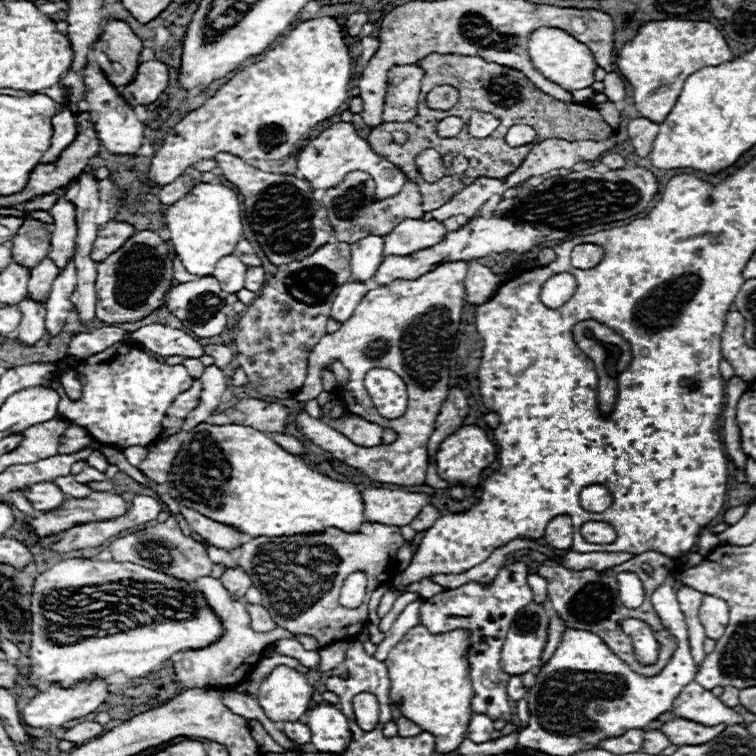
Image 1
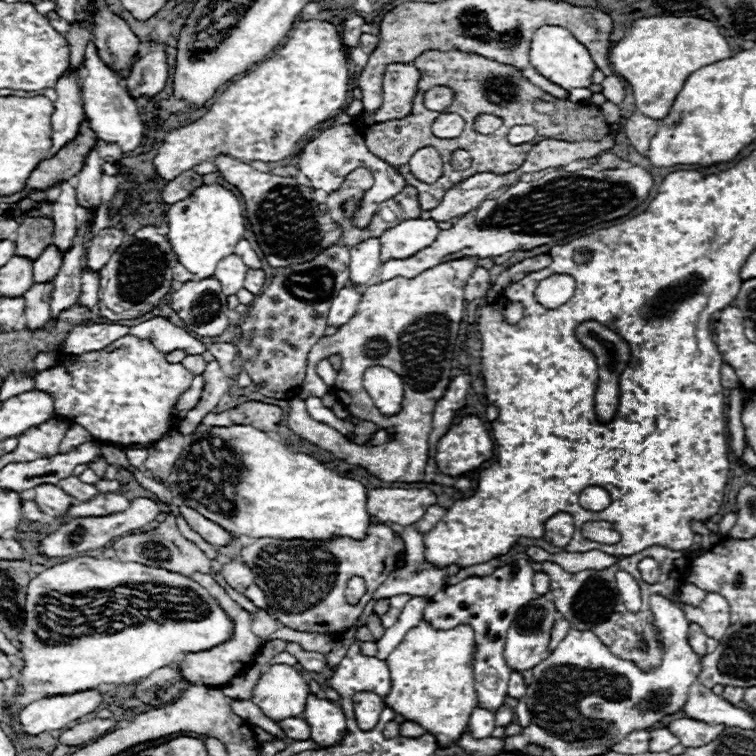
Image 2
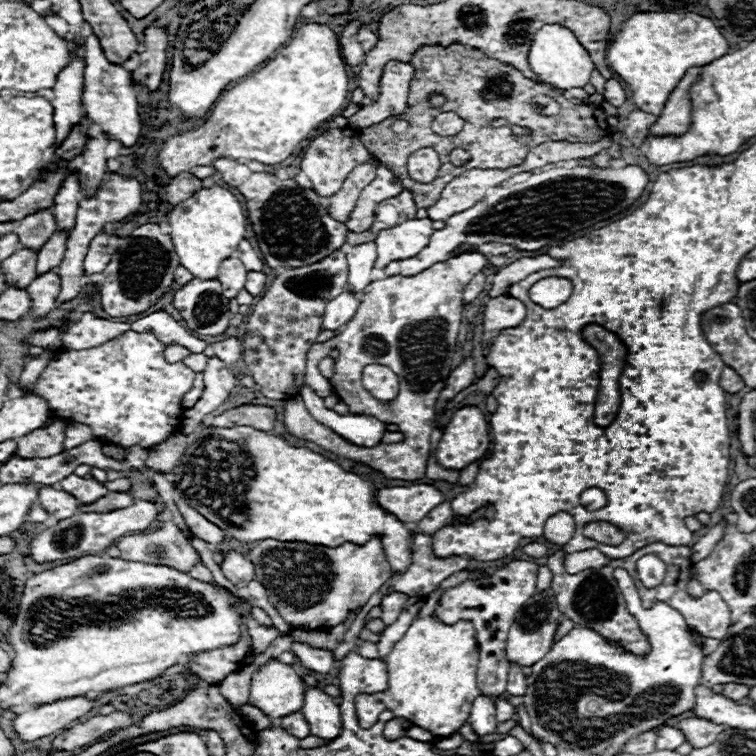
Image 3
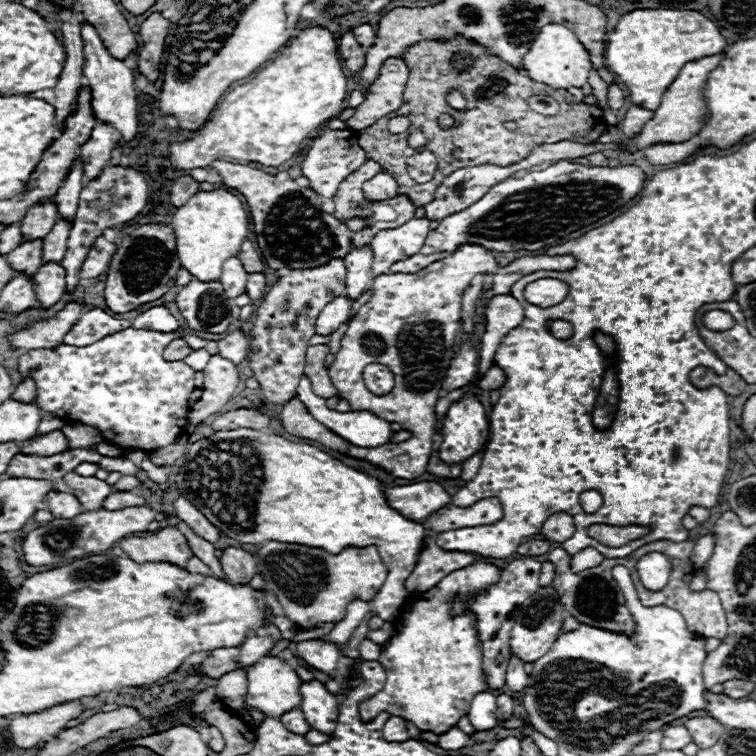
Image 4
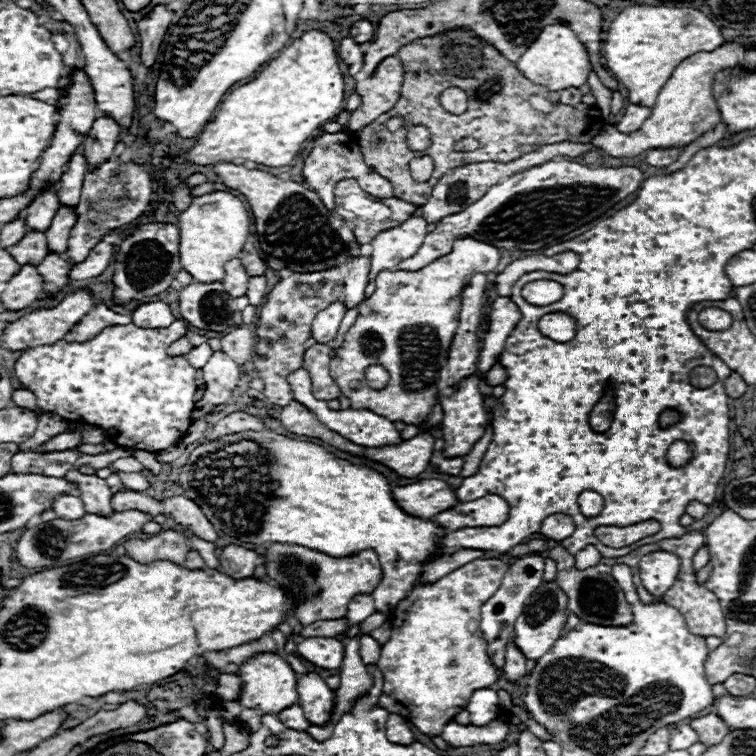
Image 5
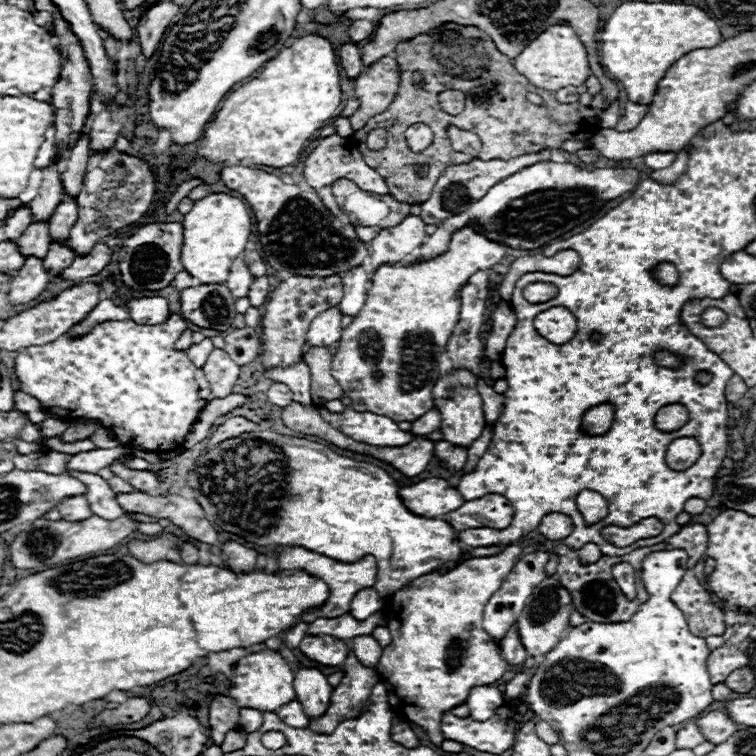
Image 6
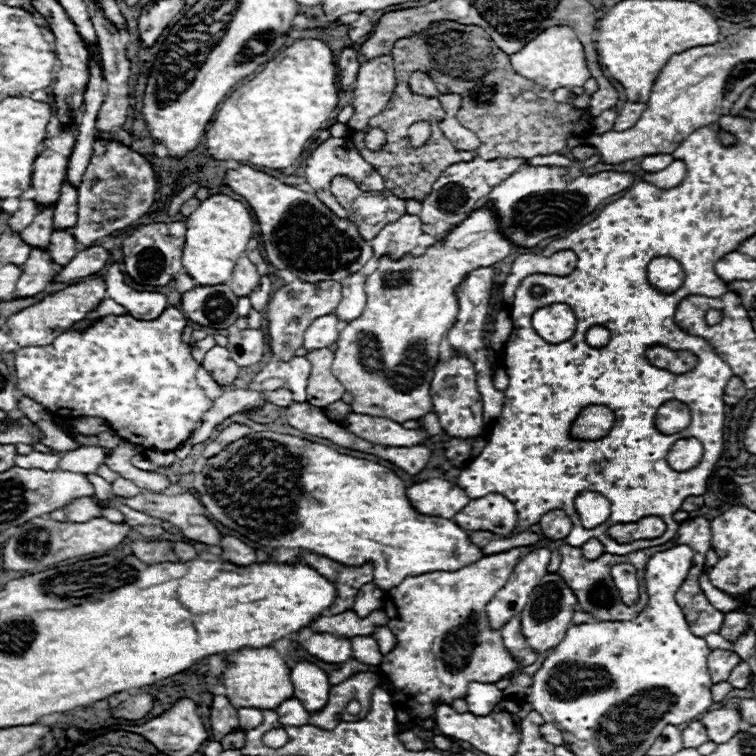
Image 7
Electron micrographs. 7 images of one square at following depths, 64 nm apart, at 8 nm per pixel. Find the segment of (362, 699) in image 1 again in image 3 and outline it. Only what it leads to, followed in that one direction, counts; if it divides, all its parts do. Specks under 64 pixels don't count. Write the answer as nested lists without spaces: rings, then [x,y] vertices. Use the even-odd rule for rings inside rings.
[[[460,570],[448,576],[438,590],[422,598],[420,614],[414,618],[402,640],[398,640],[392,652],[382,658],[388,666],[388,688],[378,694],[366,696],[366,700],[356,700],[358,722],[362,728],[370,728],[378,714],[384,710],[394,712],[398,718],[410,720],[414,726],[420,726],[434,736],[446,738],[454,734],[470,716],[470,708],[480,688],[476,684],[476,664],[478,664],[478,642],[474,624],[460,620],[456,624],[444,624],[434,616],[434,610],[440,602],[444,590],[454,588],[466,580],[488,578],[486,570]]]

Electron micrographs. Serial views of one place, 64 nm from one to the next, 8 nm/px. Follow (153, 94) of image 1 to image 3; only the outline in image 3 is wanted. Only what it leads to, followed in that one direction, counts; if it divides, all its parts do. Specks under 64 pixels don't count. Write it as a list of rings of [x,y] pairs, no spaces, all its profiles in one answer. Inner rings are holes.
[[[150,24],[144,30],[144,46],[146,50],[140,54],[140,66],[132,70],[132,78],[148,86],[150,90],[156,90],[164,76],[166,66],[166,48],[168,48],[168,32],[164,28],[158,28],[156,24]]]

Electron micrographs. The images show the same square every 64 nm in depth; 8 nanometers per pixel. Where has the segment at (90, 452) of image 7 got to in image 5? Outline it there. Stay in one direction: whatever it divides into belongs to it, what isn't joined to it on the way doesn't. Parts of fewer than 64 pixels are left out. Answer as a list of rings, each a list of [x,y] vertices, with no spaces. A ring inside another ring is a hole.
[[[114,448],[110,452],[100,452],[100,454],[86,454],[82,456],[82,460],[78,460],[76,468],[80,466],[90,466],[94,470],[100,470],[100,468],[108,468],[108,464],[112,464],[114,460],[118,458],[126,458],[126,456],[132,456],[132,450],[126,450],[126,448]]]

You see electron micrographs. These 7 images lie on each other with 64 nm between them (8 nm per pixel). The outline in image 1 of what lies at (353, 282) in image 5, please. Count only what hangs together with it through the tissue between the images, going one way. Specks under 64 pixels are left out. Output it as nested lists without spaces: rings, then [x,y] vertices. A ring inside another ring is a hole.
[[[366,236],[360,242],[352,244],[352,280],[364,280],[368,282],[378,266],[382,264],[384,256],[384,238],[382,236]]]

